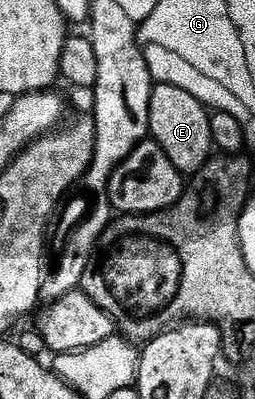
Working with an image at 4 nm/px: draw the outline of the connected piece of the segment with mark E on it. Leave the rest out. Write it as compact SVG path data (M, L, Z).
M171 83L154 84L149 96L149 137L171 159L171 163L182 175L192 175L211 156L209 140L209 113L195 95L175 87Z

